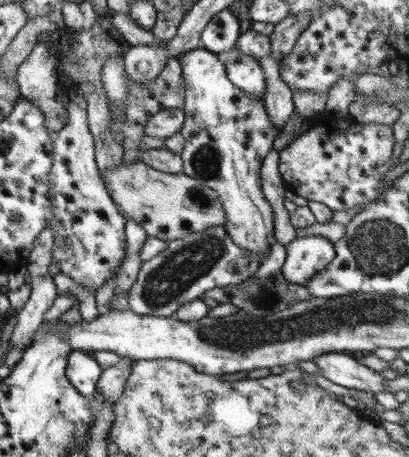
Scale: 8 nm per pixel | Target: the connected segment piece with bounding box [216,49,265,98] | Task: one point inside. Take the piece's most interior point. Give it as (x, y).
(245, 73)

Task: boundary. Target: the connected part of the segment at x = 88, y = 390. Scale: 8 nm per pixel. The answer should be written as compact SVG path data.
M69 351L66 358L65 376L71 386L89 400L96 390L101 368L94 358L81 351Z

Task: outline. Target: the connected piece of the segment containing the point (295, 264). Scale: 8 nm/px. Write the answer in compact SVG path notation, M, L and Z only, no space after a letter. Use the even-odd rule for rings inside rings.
M320 235L296 236L284 246L284 250L285 258L280 273L287 282L299 286L305 286L334 257L333 245Z

